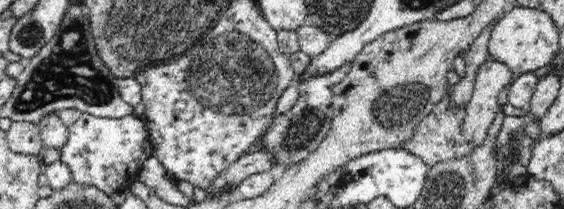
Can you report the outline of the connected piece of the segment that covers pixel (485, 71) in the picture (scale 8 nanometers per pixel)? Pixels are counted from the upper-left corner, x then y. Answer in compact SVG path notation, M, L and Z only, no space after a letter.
M489 57L478 68L473 94L466 105L465 119L460 127L464 138L474 147L479 146L487 136L492 120L499 113L498 95L516 75L506 64L492 61Z

